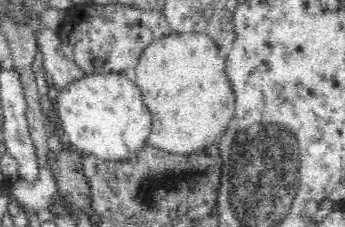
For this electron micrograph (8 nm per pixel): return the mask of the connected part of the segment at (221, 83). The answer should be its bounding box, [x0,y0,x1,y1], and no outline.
[135,31,236,154]

